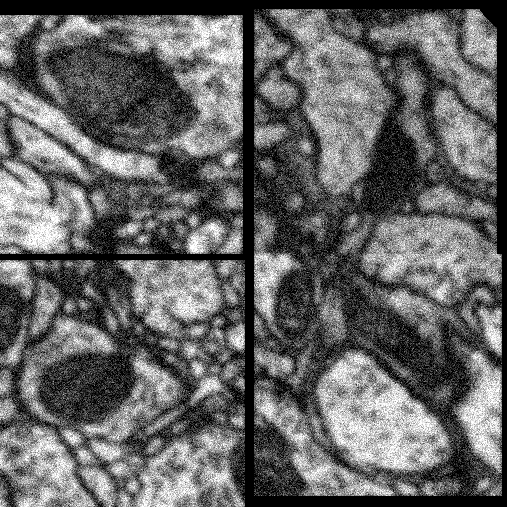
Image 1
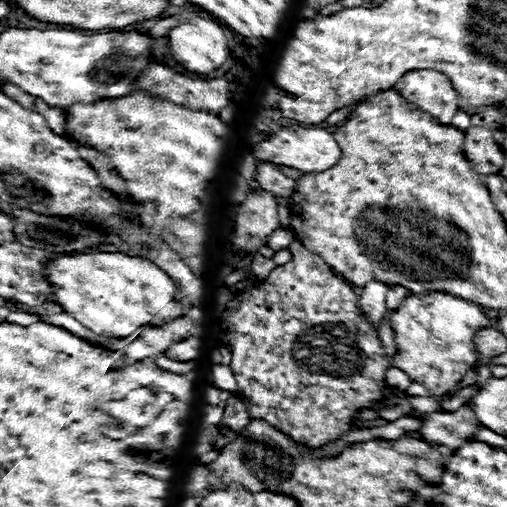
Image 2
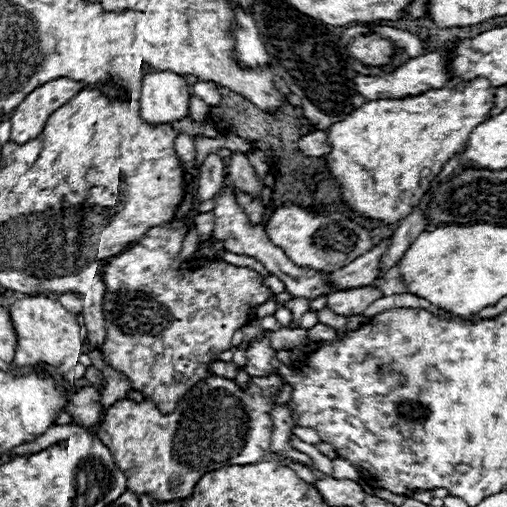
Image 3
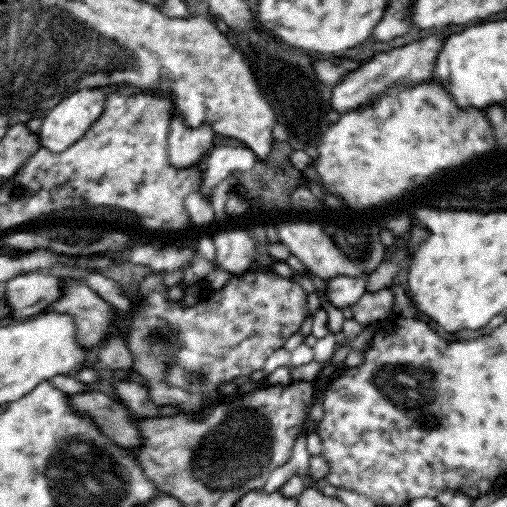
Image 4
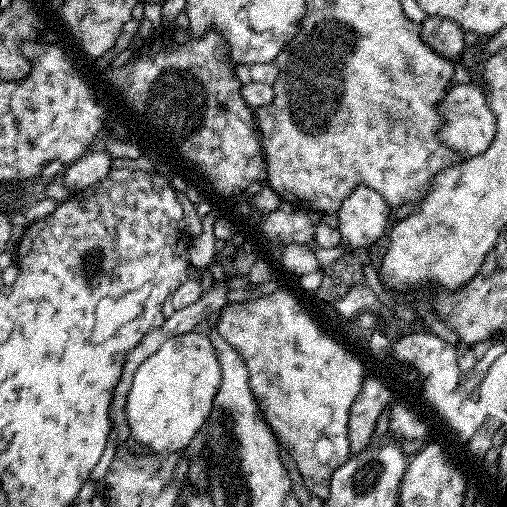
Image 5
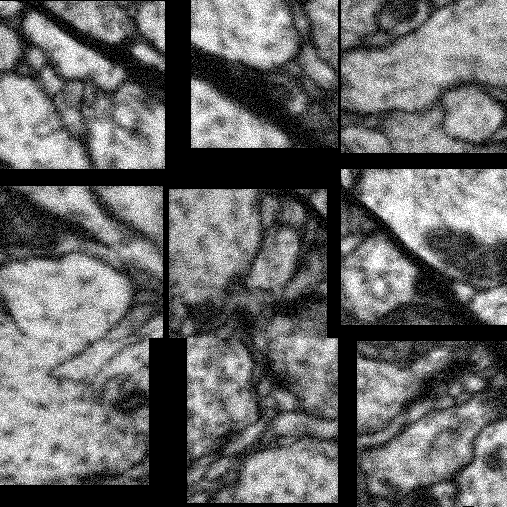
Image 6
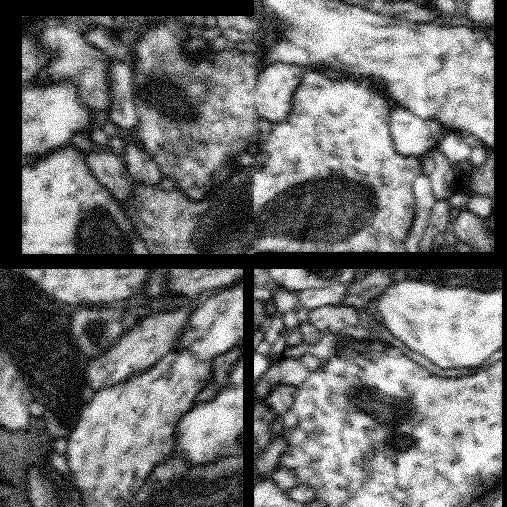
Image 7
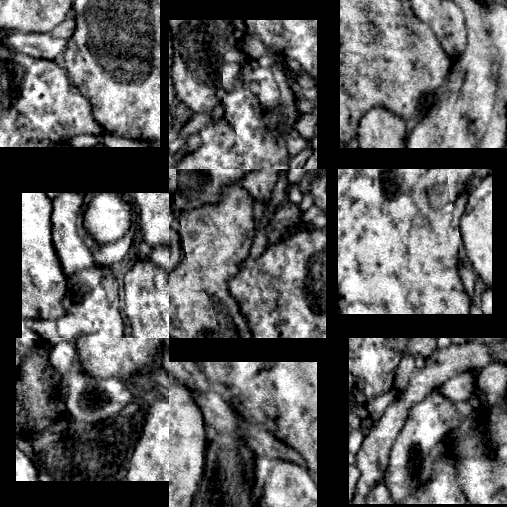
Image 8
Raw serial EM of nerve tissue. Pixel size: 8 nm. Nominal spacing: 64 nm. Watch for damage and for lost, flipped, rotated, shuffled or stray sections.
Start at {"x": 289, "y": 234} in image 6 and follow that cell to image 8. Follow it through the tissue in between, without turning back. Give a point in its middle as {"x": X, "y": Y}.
{"x": 408, "y": 465}

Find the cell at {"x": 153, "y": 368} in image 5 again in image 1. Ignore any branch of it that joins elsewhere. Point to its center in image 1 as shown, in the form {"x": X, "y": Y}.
{"x": 367, "y": 417}

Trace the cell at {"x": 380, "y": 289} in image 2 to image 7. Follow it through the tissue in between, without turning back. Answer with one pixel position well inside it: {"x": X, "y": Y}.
{"x": 124, "y": 115}

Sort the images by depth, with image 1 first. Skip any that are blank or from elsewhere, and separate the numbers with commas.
1, 4, 7, 3, 8, 2, 5, 6

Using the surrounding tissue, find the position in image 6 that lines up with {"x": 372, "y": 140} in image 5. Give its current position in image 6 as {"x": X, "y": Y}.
{"x": 427, "y": 173}

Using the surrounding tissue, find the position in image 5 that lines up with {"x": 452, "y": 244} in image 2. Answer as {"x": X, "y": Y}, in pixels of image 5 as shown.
{"x": 341, "y": 40}

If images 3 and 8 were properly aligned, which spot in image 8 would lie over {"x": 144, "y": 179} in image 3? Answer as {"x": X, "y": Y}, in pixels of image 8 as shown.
{"x": 138, "y": 103}

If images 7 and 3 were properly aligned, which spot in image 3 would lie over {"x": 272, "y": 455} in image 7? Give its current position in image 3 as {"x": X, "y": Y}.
{"x": 290, "y": 408}

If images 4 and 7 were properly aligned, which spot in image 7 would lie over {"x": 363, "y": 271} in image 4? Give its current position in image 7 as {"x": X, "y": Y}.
{"x": 331, "y": 290}

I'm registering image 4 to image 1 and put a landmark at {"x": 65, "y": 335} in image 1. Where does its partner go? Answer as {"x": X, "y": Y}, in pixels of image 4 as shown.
{"x": 176, "y": 432}

